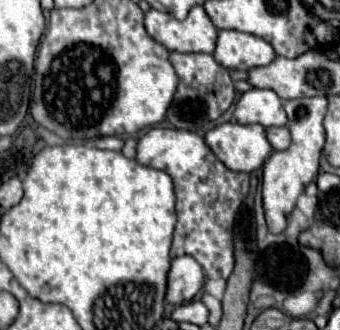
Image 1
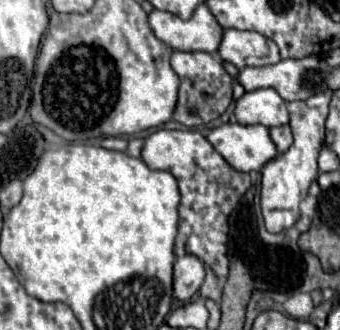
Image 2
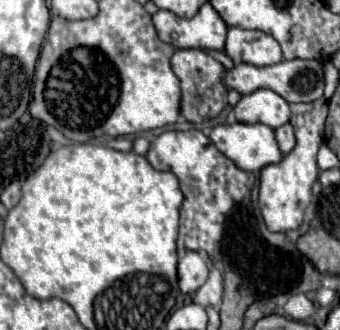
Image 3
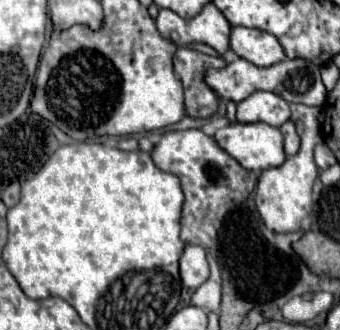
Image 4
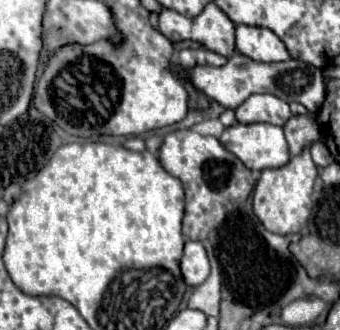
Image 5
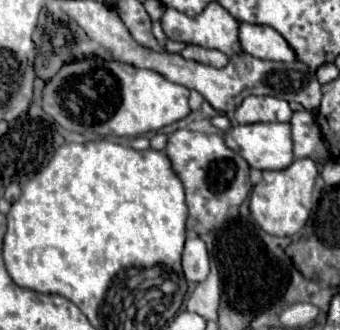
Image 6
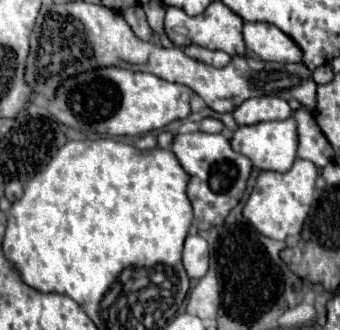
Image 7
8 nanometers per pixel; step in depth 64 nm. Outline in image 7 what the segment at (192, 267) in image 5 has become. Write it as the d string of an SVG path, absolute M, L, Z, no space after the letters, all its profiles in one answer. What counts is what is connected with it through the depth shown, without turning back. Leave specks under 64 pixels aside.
M188 234L184 242L182 262L190 278L204 278L208 272L208 242L200 234Z

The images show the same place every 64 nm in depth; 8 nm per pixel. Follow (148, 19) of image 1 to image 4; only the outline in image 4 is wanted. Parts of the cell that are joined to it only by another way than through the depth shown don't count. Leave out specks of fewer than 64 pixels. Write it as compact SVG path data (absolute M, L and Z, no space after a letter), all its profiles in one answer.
M212 2L206 4L198 16L188 20L180 18L172 10L160 10L156 28L166 40L174 42L176 46L202 42L212 46L218 54L226 54L230 50L232 24Z

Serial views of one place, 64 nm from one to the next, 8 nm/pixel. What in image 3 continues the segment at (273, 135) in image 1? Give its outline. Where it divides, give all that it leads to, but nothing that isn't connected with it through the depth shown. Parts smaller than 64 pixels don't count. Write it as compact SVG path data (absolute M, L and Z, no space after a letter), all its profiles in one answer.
M284 124L280 128L276 128L276 140L280 144L282 154L288 154L294 146L296 146L296 136L294 136L294 128L290 124Z

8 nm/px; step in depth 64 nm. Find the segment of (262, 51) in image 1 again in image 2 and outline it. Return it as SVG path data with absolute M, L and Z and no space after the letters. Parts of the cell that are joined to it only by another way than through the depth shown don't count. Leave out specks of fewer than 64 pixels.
M234 28L224 30L218 54L222 60L232 62L236 68L268 66L280 60L280 52L274 40L258 32L242 32Z

